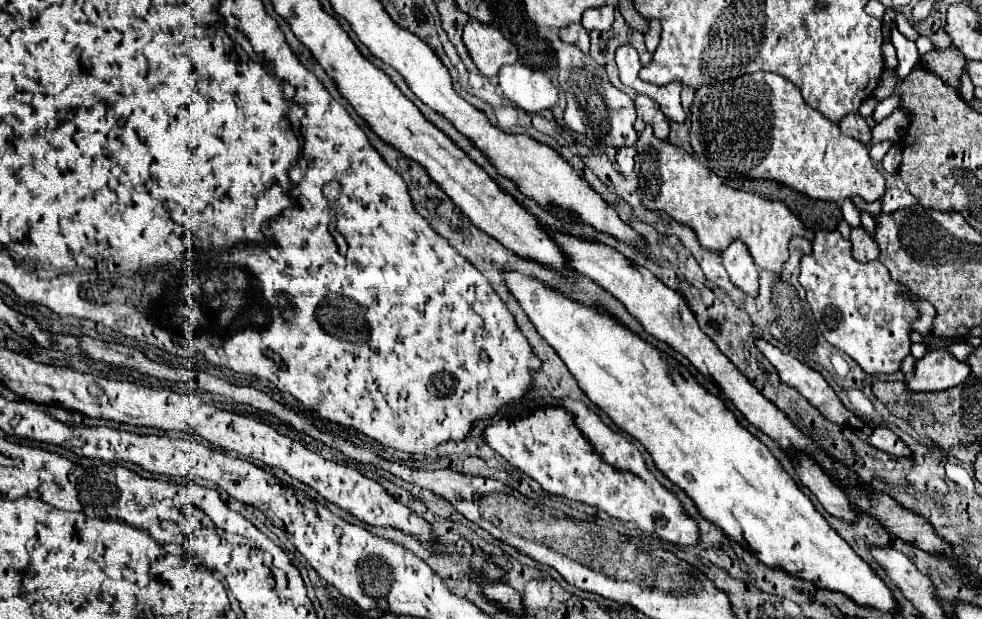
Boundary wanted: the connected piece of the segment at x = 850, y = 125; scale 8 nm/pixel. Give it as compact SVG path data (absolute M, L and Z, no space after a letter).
M848 113L840 119L840 129L844 135L854 137L858 141L862 141L864 145L868 145L870 141L870 125L866 123L866 119L860 113Z

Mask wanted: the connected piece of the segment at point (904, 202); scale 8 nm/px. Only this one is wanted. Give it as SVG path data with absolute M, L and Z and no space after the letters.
M892 187L892 189L886 189L886 193L882 197L882 211L884 213L894 213L898 209L906 209L906 207L916 205L916 203L918 203L918 199L910 191Z

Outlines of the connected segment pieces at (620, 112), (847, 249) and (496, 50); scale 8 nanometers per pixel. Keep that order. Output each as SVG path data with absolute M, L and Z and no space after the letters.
M540 33L554 49L556 49L556 63L560 69L560 89L566 95L566 111L564 111L564 123L586 135L590 141L600 141L604 145L612 147L632 147L638 141L638 133L634 131L634 121L636 121L636 107L634 101L618 91L606 75L606 69L600 67L590 55L584 55L580 49L566 45L558 39L554 33Z
M820 229L814 233L812 251L800 259L800 285L806 291L806 301L810 303L814 319L828 343L850 355L866 373L892 375L900 369L902 359L910 353L910 333L914 331L912 323L920 319L920 313L912 299L902 295L910 289L904 283L894 281L878 259L868 263L856 261L852 255L850 239L844 239L840 231Z
M470 19L462 35L470 57L482 75L494 77L502 65L512 65L518 61L518 49L510 43L502 31L490 23L480 23Z

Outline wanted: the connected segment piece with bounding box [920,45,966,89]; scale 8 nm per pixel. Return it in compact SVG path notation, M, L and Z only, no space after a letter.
M952 45L944 50L932 50L924 54L920 63L926 69L932 69L940 79L944 79L944 83L950 83L954 89L958 89L966 57Z

